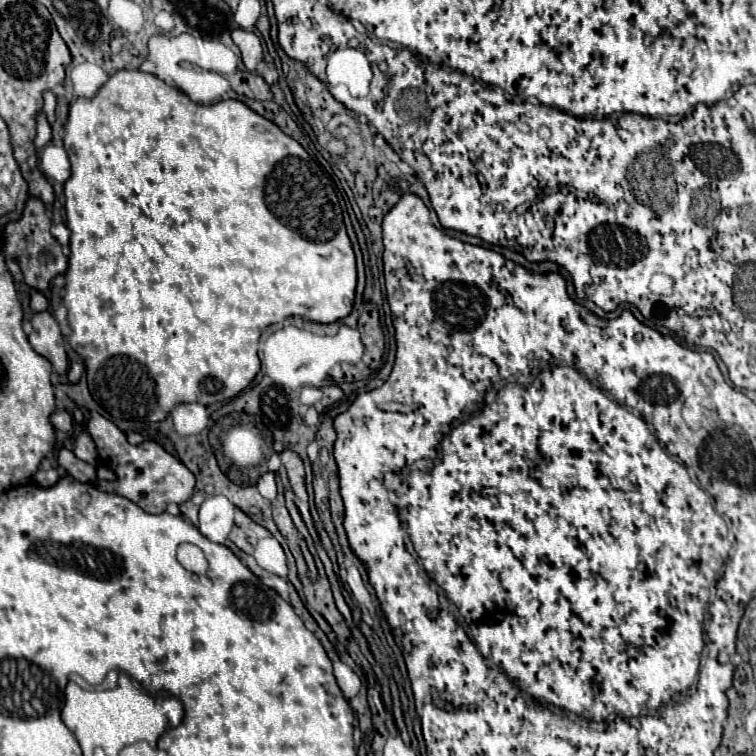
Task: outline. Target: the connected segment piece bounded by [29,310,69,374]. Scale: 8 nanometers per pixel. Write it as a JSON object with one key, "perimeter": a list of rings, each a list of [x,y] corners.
{"perimeter":[[[45,310],[45,312],[33,314],[31,324],[33,324],[33,332],[29,334],[31,346],[53,364],[53,370],[57,374],[65,374],[69,360],[65,354],[63,334],[57,320],[51,316],[51,312]]]}

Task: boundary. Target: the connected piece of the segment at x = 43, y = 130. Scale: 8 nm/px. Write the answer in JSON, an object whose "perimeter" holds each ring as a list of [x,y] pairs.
{"perimeter":[[[43,111],[37,115],[37,136],[34,140],[34,146],[37,150],[41,150],[52,139],[51,125],[48,123],[47,118]]]}

